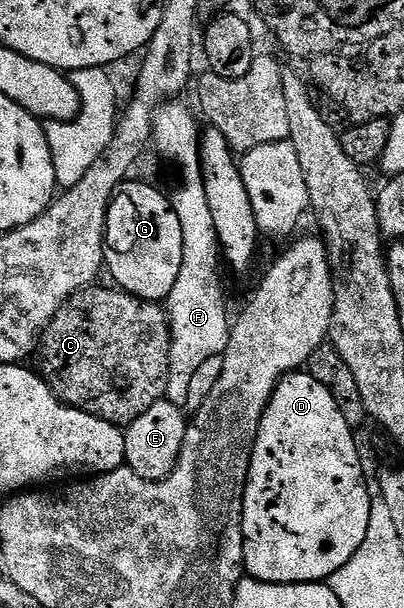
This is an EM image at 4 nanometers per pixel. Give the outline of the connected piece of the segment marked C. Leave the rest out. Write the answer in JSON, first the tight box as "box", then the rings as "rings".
{"box":[36,285,170,429],"rings":[[[91,285],[75,293],[56,317],[52,317],[36,347],[36,367],[54,396],[67,407],[75,407],[125,429],[140,417],[140,413],[148,413],[152,405],[166,398],[170,372],[170,319],[165,306],[157,302],[138,299],[113,286],[98,286]]]}

